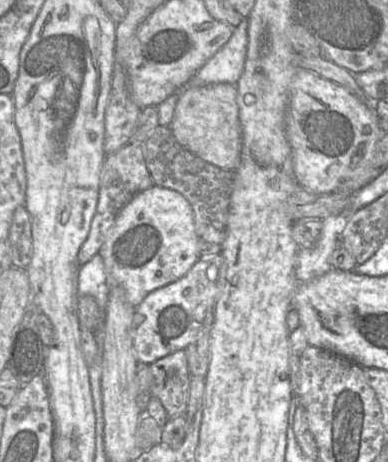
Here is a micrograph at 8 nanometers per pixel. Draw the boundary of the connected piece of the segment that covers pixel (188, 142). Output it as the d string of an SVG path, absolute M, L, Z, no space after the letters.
M219 83L186 87L177 93L178 102L169 125L176 141L202 160L219 168L235 171L240 164L242 149L236 86Z

